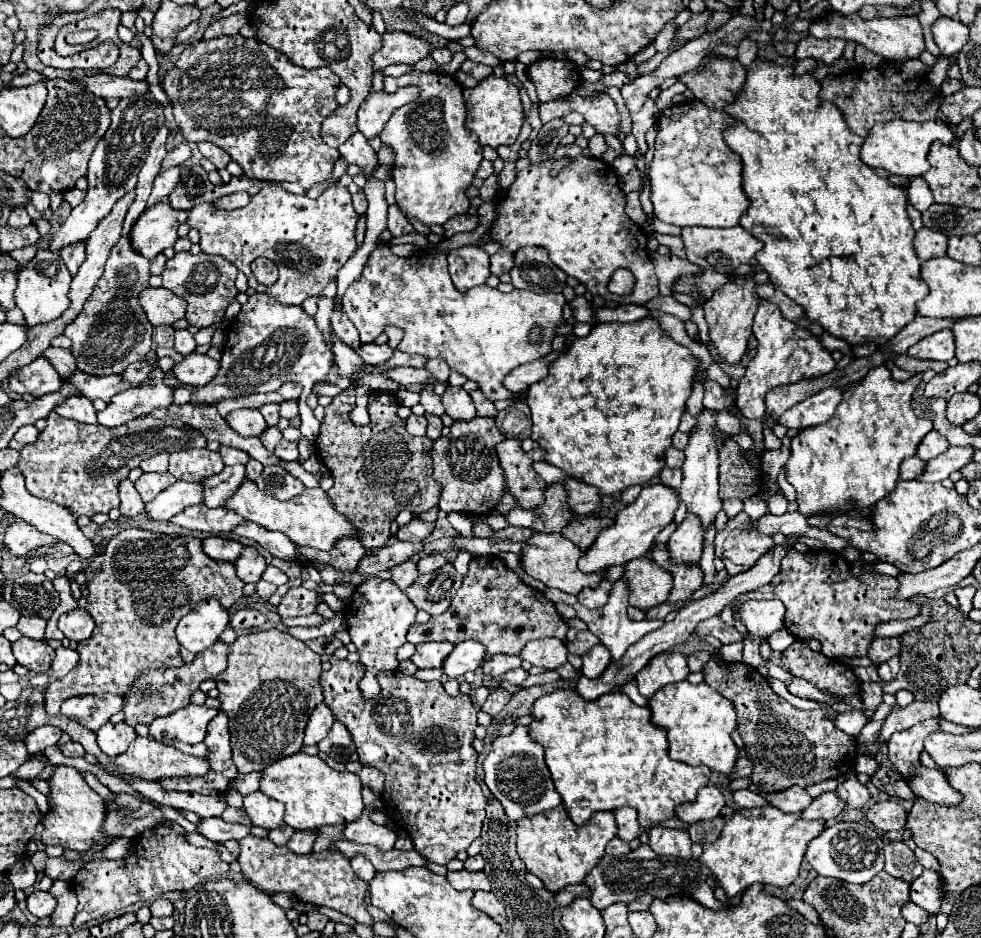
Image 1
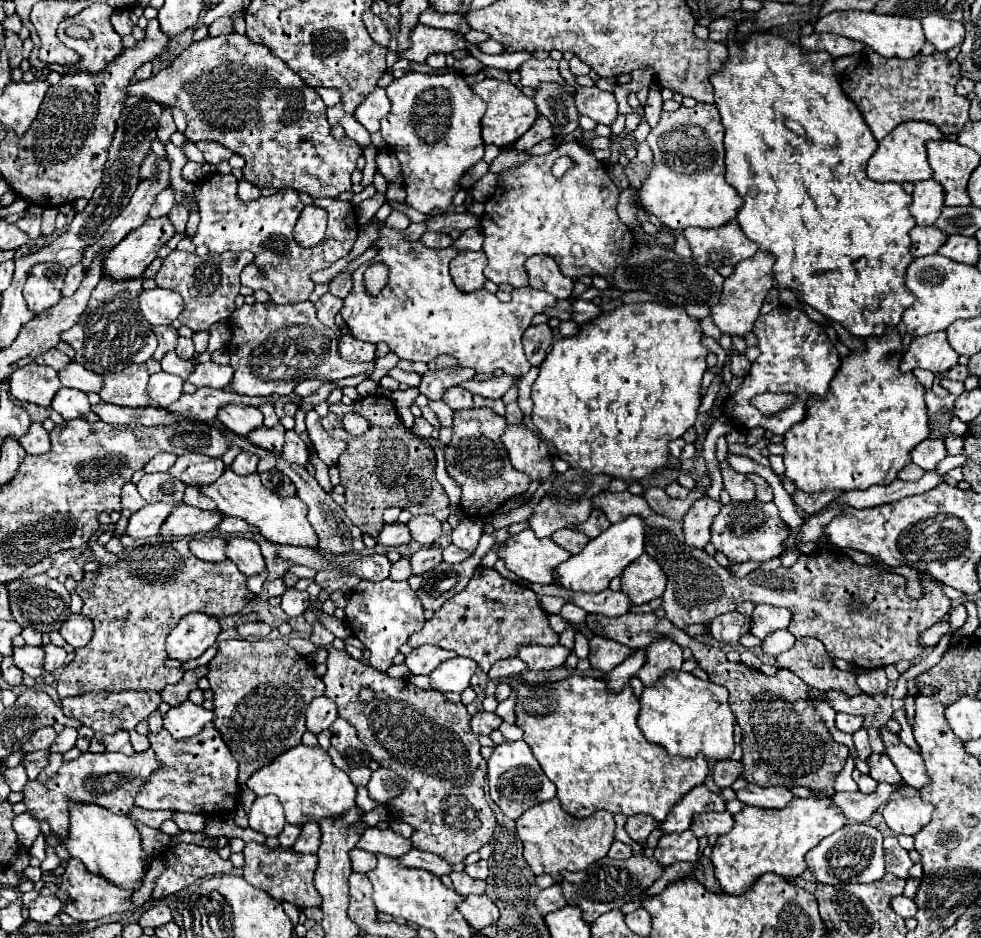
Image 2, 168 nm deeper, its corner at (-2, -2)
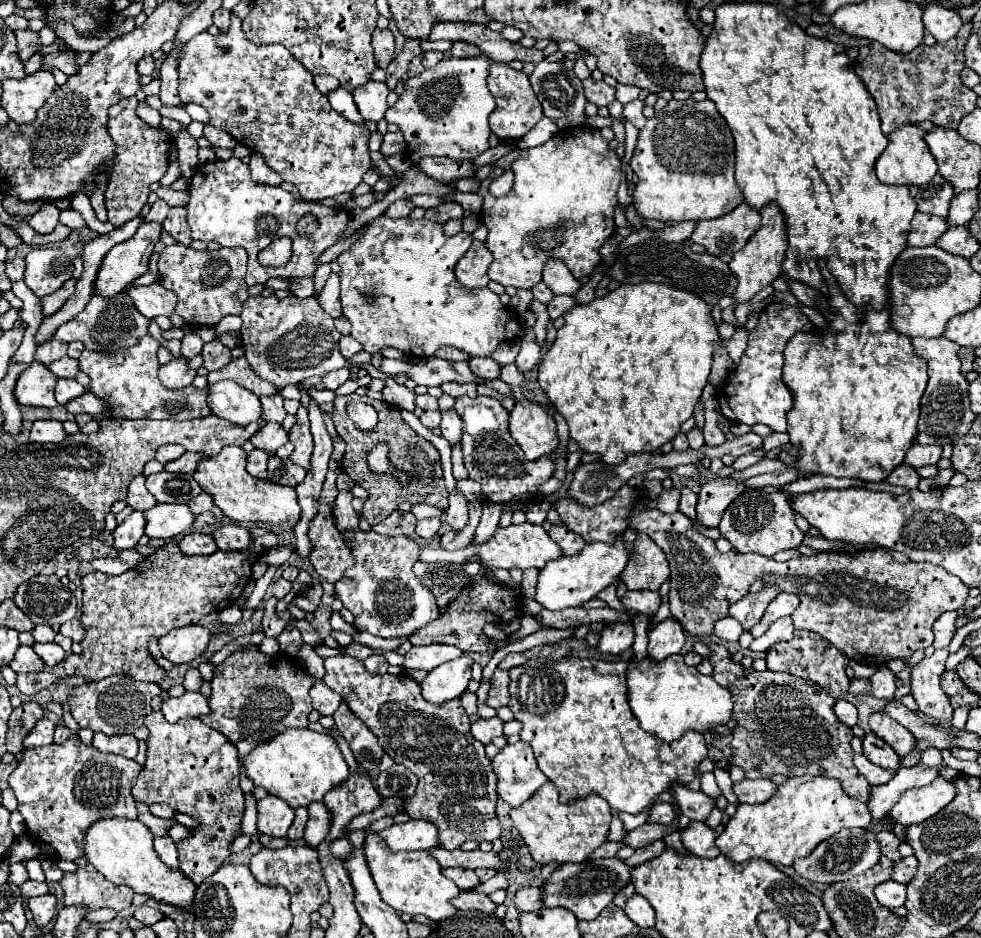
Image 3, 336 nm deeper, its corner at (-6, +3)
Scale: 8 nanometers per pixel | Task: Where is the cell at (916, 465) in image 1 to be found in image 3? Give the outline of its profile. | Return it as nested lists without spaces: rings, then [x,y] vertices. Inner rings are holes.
[[[899,465],[889,477],[887,477],[887,483],[891,485],[901,485],[901,487],[907,487],[907,489],[917,489],[917,483],[919,483],[919,475],[913,467],[909,465]]]

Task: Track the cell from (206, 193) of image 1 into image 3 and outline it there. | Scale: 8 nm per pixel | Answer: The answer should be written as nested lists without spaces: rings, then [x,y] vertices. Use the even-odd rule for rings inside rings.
[[[173,207],[163,223],[163,229],[167,233],[171,233],[175,237],[177,243],[185,245],[185,247],[191,247],[191,233],[189,233],[189,225],[185,221],[185,207]]]

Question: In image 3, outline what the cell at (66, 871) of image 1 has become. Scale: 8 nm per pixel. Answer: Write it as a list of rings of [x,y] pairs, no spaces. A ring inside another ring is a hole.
[[[25,881],[23,885],[19,885],[19,891],[21,891],[21,897],[23,901],[31,899],[31,897],[37,897],[37,895],[45,895],[49,891],[49,887],[45,883],[37,883],[37,881]]]

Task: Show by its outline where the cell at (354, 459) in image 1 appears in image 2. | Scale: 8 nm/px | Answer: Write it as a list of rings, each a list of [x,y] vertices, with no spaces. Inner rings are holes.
[[[381,394],[367,396],[353,404],[337,402],[329,408],[329,414],[321,420],[323,428],[329,436],[343,440],[347,450],[337,460],[337,468],[341,474],[341,484],[345,488],[345,506],[347,518],[373,540],[379,538],[383,530],[381,512],[389,506],[397,506],[401,510],[409,510],[411,514],[435,514],[449,506],[449,498],[445,488],[435,478],[435,452],[433,446],[421,438],[417,438],[409,428],[405,428],[397,416],[395,404]],[[345,414],[361,414],[367,418],[369,428],[361,436],[353,436],[343,426]]]

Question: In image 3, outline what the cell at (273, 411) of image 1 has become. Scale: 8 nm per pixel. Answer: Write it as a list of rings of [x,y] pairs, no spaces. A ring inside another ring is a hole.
[[[269,395],[269,397],[261,397],[261,405],[263,405],[263,419],[265,421],[277,421],[283,423],[287,411],[283,409],[283,397],[277,395]]]

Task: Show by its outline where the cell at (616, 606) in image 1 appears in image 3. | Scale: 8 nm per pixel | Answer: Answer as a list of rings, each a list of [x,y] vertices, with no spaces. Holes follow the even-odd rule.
[[[727,617],[727,619],[717,621],[715,635],[721,637],[721,639],[727,639],[727,641],[739,641],[739,637],[743,635],[743,627],[741,627],[741,623],[737,619]]]

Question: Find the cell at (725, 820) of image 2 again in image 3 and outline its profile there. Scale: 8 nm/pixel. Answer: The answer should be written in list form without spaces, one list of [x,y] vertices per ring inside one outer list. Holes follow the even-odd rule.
[[[683,783],[679,787],[671,787],[669,793],[673,795],[681,815],[687,815],[691,821],[705,821],[713,811],[715,801],[709,795],[703,795],[701,791],[691,791]]]

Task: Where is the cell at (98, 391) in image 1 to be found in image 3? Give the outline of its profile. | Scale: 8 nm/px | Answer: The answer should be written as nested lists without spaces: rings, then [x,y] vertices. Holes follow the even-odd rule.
[[[63,357],[51,365],[47,365],[47,369],[57,375],[57,377],[67,377],[67,379],[73,379],[79,371],[79,363],[77,359],[71,359],[71,357]]]

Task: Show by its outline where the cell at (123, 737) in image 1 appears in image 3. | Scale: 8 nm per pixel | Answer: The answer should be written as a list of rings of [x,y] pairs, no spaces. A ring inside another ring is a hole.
[[[103,733],[93,735],[93,747],[97,751],[105,753],[115,753],[123,755],[127,759],[135,759],[137,755],[137,739],[133,735],[117,735],[117,737],[107,737]]]

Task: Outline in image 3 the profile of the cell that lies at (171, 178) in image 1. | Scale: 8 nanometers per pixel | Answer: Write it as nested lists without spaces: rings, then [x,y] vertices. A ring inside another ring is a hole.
[[[157,199],[155,203],[153,203],[153,207],[151,207],[151,211],[147,213],[147,217],[145,217],[145,221],[147,223],[163,223],[163,219],[167,217],[167,211],[169,211],[169,205],[165,203],[165,201],[161,201],[161,199]]]

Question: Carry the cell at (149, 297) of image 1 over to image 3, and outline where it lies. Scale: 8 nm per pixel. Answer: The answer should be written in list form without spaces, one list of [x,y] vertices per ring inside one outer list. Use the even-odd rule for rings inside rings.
[[[153,283],[147,287],[131,285],[127,289],[127,295],[133,299],[133,305],[137,307],[137,311],[147,319],[153,319],[157,315],[169,317],[177,305],[175,293],[167,291],[161,283]]]

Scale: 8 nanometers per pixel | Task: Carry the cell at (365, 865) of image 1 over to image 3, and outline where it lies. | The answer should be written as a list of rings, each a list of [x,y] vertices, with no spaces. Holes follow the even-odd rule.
[[[337,839],[337,843],[331,843],[331,853],[337,857],[337,859],[345,859],[349,853],[351,853],[351,843],[349,839]]]

